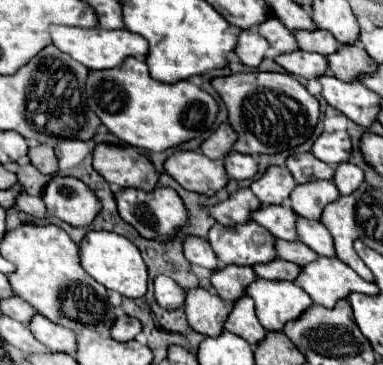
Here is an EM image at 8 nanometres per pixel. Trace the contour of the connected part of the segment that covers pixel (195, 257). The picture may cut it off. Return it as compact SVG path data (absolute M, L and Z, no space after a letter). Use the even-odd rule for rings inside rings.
M184 236L182 248L184 248L184 256L190 264L198 264L198 266L208 268L208 270L214 270L220 266L208 240L202 240L198 236Z

